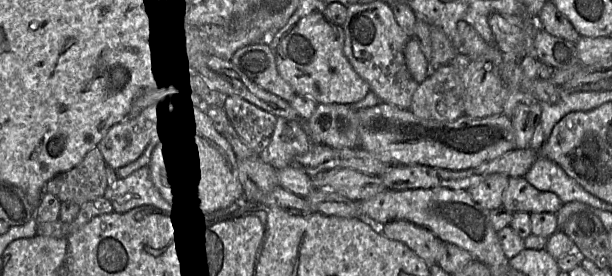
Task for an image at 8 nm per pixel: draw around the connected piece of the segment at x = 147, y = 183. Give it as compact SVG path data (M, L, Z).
M148 166L108 185L104 196L111 202L113 211L117 213L125 213L140 206L151 205L175 215L169 210L161 194L151 182Z

